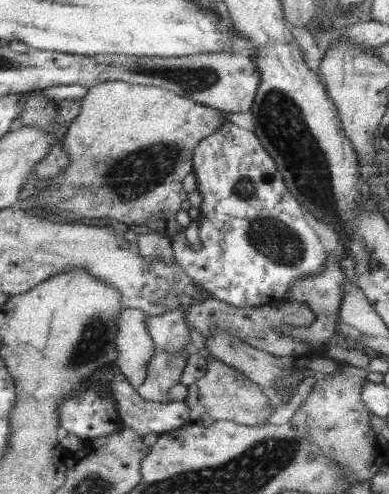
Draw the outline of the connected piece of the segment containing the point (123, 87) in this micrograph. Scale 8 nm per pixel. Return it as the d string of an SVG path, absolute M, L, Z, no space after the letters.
M122 80L99 83L89 88L82 100L83 109L70 124L63 140L71 163L57 177L43 182L48 184L41 190L42 193L32 198L30 208L25 209L26 213L56 223L61 219L79 221L84 217L114 217L126 225L147 226L151 231L159 231L170 237L180 233L182 225L176 221L176 213L182 210L182 203L189 200L184 178L194 171L193 159L200 141L228 122L221 116L225 112L206 107L162 86Z

